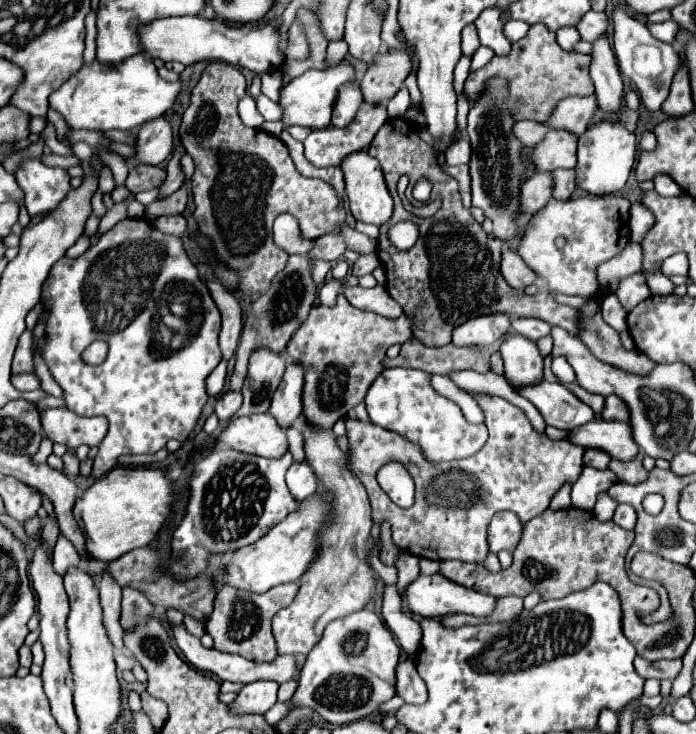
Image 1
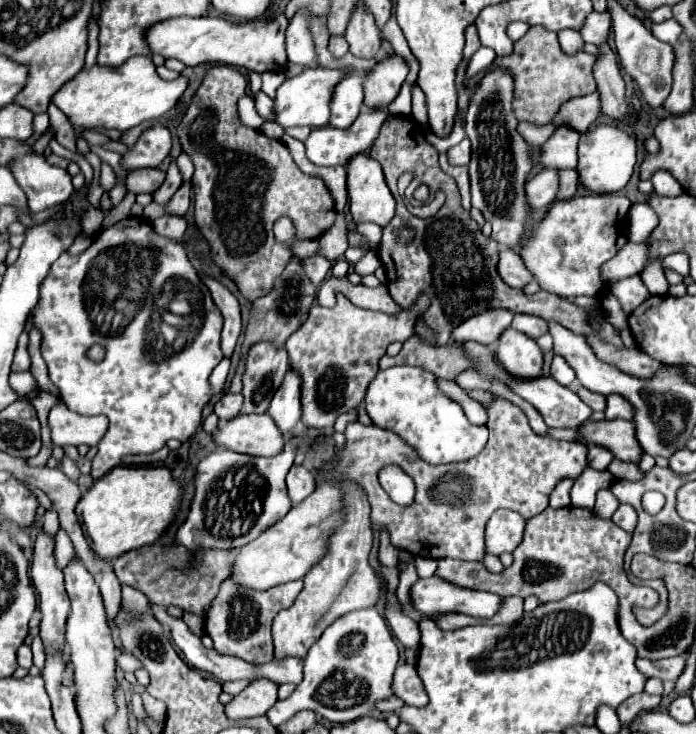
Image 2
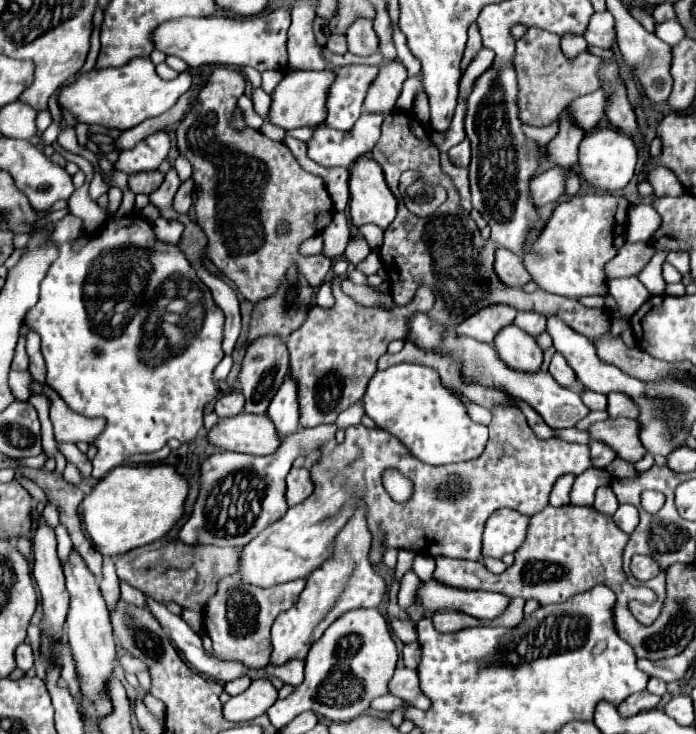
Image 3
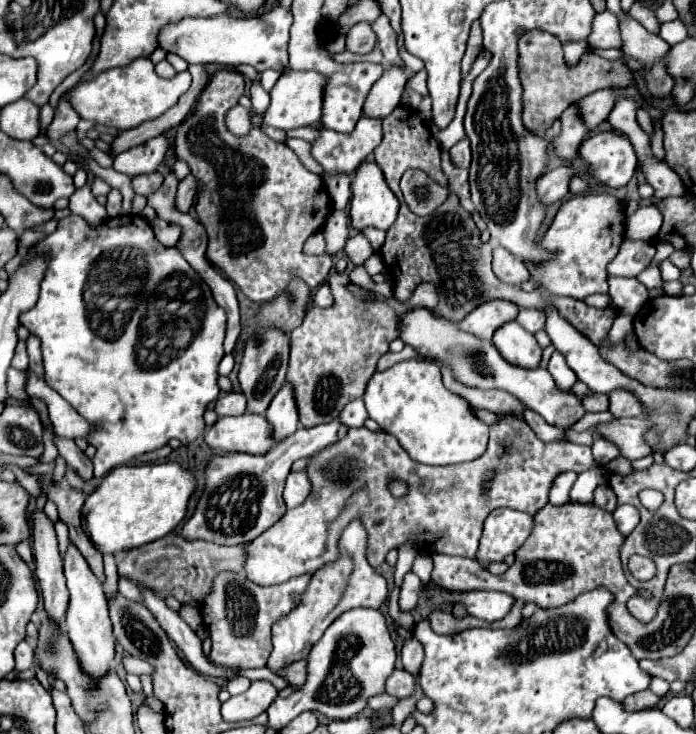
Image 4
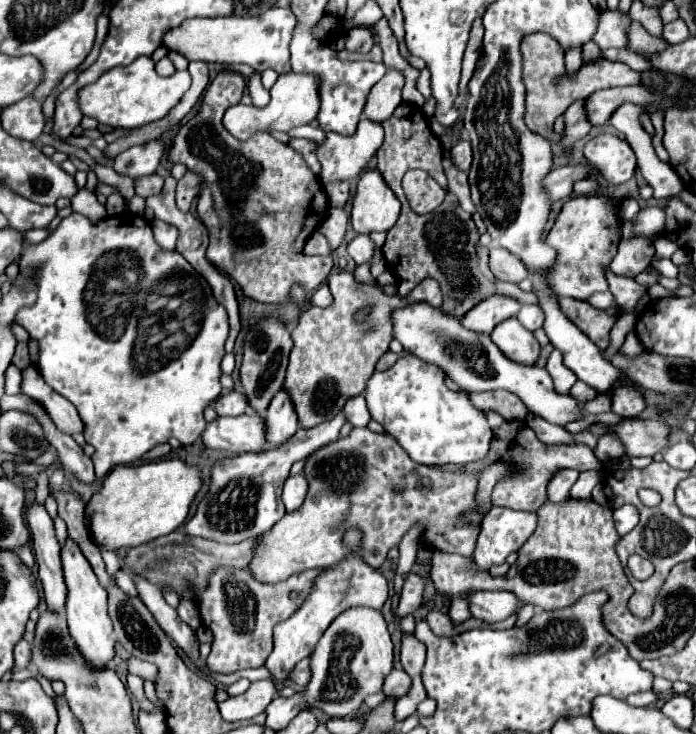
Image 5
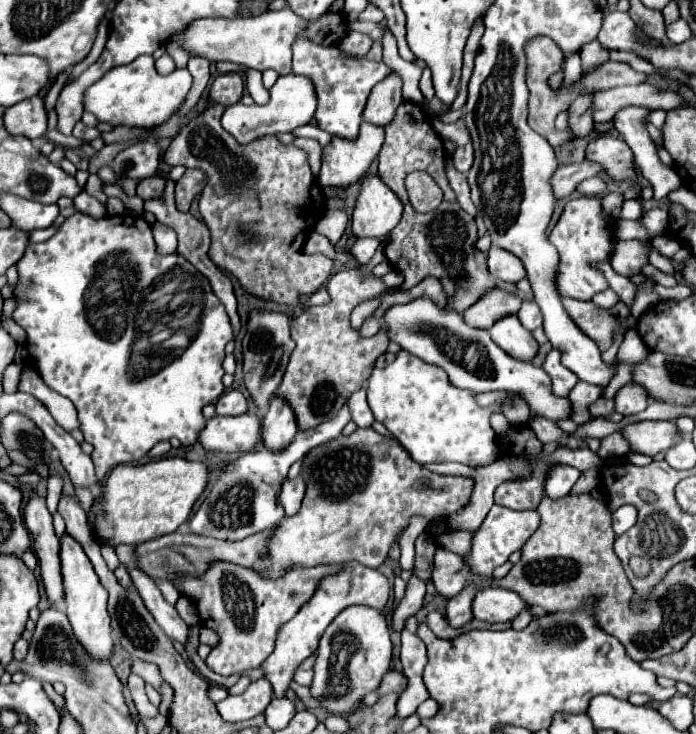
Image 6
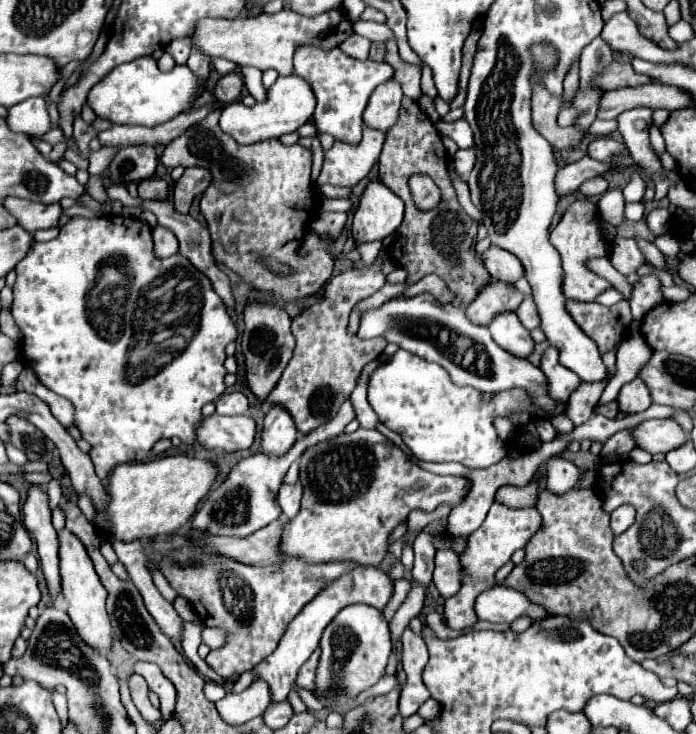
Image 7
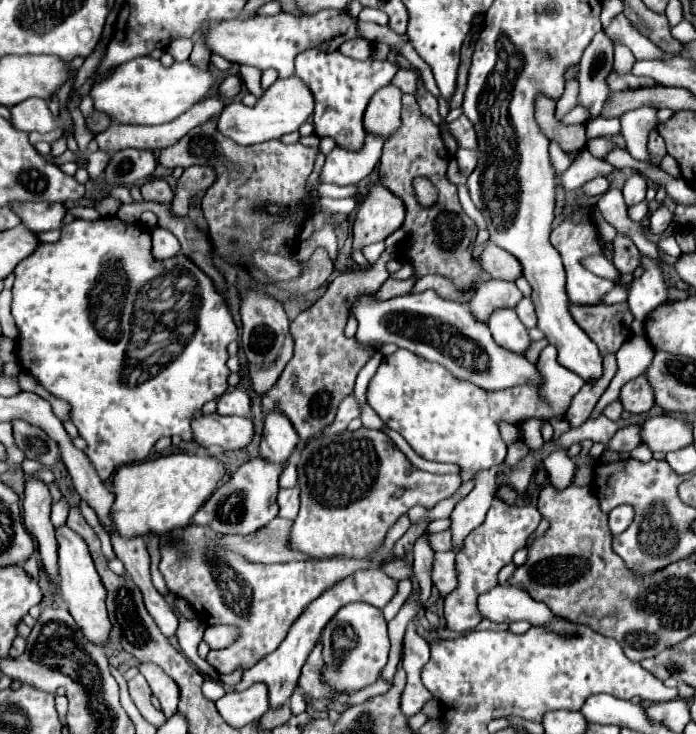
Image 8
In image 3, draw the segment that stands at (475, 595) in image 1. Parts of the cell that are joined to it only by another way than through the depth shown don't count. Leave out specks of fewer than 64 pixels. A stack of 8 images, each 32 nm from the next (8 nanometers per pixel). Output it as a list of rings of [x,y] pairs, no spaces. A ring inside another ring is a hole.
[[[440,580],[420,582],[416,590],[416,600],[426,612],[438,610],[456,610],[474,618],[492,620],[504,612],[510,598],[504,598],[496,592],[476,592],[476,590],[460,590]]]

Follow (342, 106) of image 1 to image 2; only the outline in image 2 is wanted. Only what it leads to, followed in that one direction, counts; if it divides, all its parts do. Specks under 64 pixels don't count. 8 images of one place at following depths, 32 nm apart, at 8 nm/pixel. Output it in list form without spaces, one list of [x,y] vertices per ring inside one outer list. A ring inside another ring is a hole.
[[[350,70],[350,74],[336,86],[332,104],[330,104],[330,126],[334,128],[348,128],[362,106],[362,82],[366,78],[366,72],[358,74],[356,70]]]

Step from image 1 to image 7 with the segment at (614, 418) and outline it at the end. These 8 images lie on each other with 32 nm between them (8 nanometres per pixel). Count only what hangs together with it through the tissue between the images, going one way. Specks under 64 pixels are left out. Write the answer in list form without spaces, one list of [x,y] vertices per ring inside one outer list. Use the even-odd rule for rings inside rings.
[[[632,380],[626,386],[622,386],[616,402],[618,402],[620,412],[636,414],[636,412],[646,410],[650,406],[652,398],[650,398],[646,384],[642,384],[642,380]]]

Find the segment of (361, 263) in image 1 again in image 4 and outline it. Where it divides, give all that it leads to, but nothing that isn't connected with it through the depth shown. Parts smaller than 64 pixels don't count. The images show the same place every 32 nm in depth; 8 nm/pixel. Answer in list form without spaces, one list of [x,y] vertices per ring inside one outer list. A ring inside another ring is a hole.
[[[372,254],[362,266],[366,268],[366,272],[368,272],[370,276],[380,274],[380,270],[384,270],[384,262],[382,262],[382,258],[380,258],[378,254]]]

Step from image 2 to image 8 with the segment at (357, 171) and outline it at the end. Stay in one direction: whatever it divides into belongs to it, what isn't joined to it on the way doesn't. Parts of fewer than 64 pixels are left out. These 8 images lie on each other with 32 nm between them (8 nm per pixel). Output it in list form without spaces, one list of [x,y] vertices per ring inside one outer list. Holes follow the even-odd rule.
[[[372,184],[354,218],[354,250],[386,240],[402,226],[402,200],[382,184]]]

